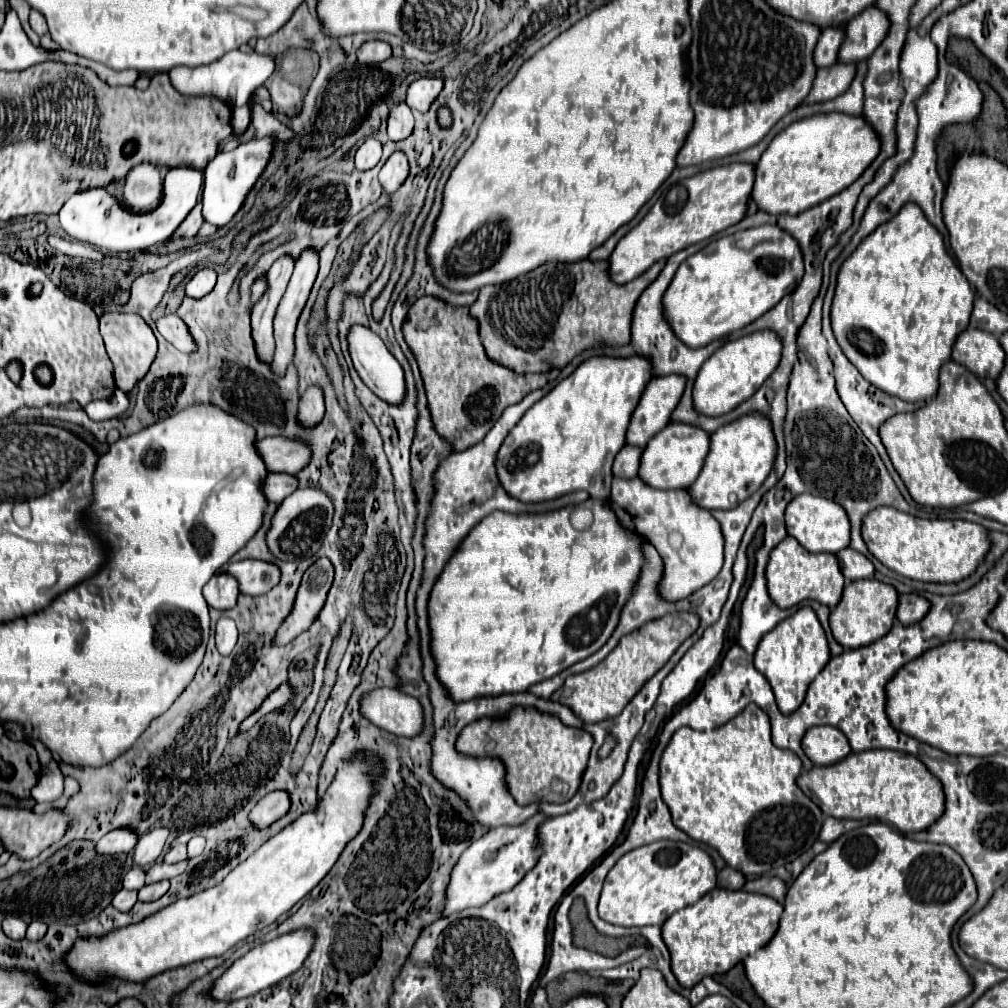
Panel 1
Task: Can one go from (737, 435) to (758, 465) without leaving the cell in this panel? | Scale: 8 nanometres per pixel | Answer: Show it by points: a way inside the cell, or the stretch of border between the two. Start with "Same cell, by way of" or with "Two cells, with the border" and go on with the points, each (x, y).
Same cell, by way of (749, 451)

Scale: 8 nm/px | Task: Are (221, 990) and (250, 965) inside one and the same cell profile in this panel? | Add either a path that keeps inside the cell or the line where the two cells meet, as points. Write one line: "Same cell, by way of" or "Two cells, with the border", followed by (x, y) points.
Same cell, by way of (235, 978)

